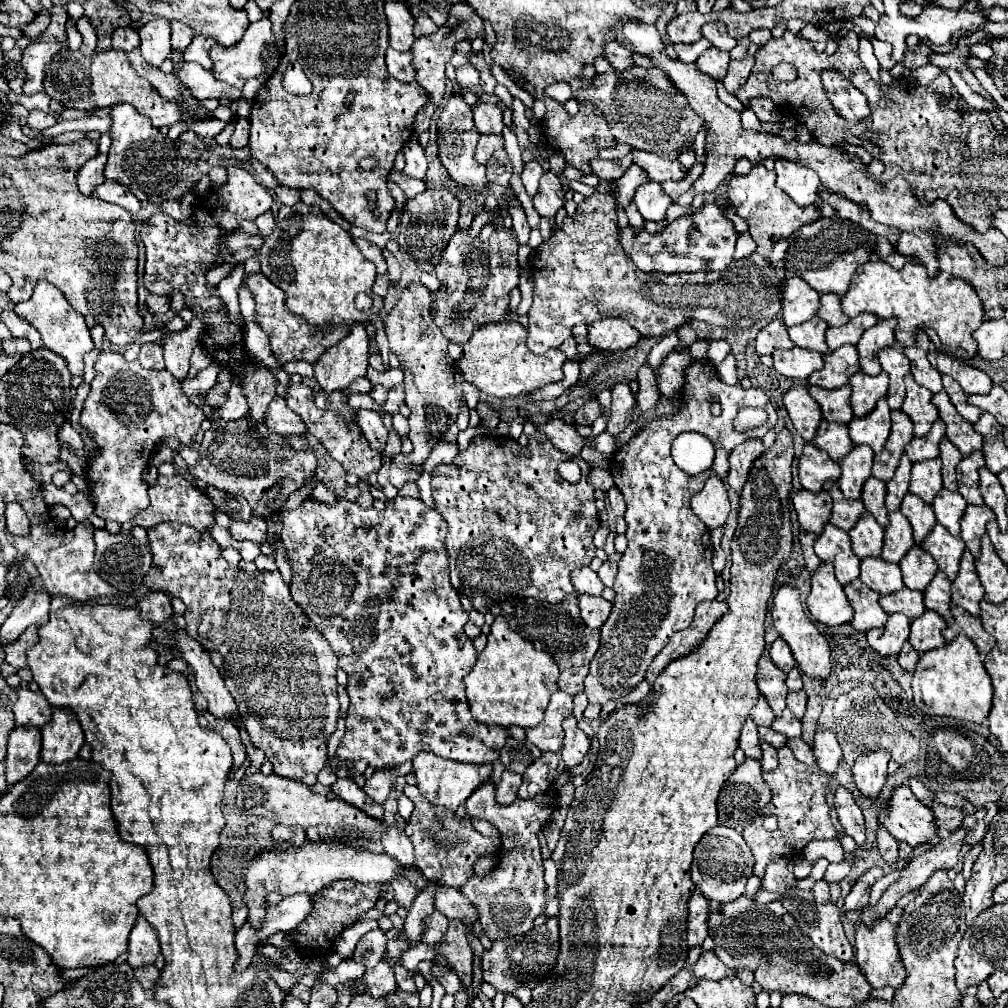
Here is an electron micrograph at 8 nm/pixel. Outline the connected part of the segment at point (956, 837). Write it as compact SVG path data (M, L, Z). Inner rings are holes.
M954 832L952 836L948 836L944 842L940 842L938 846L922 852L922 854L916 854L906 870L902 872L900 880L894 882L880 898L880 902L872 908L872 910L866 910L862 914L862 922L864 924L872 924L874 918L882 918L890 908L896 906L898 898L916 890L920 884L924 884L934 870L938 868L954 868L958 864L958 854L960 854L960 848L962 848L962 842L964 842L964 832Z

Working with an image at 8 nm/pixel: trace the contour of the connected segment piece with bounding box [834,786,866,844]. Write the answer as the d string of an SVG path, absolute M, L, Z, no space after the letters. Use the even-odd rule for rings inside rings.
M838 786L834 792L834 806L838 812L838 818L846 830L848 836L856 840L856 844L862 844L866 840L864 836L864 816L862 810L858 808L852 792L844 786Z

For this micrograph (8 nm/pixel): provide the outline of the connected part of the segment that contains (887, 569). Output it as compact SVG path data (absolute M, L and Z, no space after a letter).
M864 558L860 564L860 580L878 594L892 594L904 588L898 564L884 562L882 558Z

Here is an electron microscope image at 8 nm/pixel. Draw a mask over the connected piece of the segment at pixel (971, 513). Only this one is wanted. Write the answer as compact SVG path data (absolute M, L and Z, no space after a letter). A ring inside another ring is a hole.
M968 504L964 518L960 522L962 526L962 540L966 548L972 552L974 558L980 558L980 538L986 534L986 524L994 520L994 512L988 506L974 506Z

